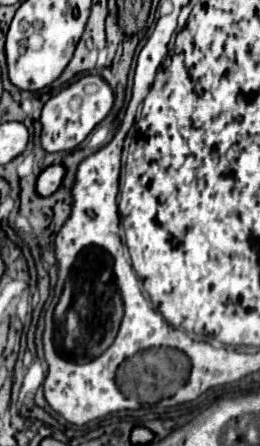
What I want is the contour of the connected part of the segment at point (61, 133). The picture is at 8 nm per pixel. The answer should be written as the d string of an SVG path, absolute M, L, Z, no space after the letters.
M83 76L75 84L53 96L41 112L41 146L47 152L69 152L79 146L87 134L107 116L113 106L113 92L101 76Z

